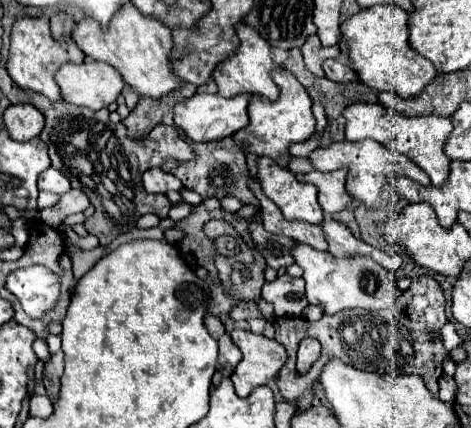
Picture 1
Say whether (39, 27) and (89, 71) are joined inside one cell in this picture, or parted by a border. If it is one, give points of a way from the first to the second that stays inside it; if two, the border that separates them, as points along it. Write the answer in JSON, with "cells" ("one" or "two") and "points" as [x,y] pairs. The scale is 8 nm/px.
{"cells":"two","points":[[62,100],[61,92],[57,83],[55,83],[54,74],[62,64],[66,64],[66,62],[81,64],[84,63],[87,57]]}

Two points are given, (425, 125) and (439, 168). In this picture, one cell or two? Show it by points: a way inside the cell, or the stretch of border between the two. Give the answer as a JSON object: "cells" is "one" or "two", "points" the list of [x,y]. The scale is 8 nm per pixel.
{"cells":"one","points":[[421,135],[424,150]]}

